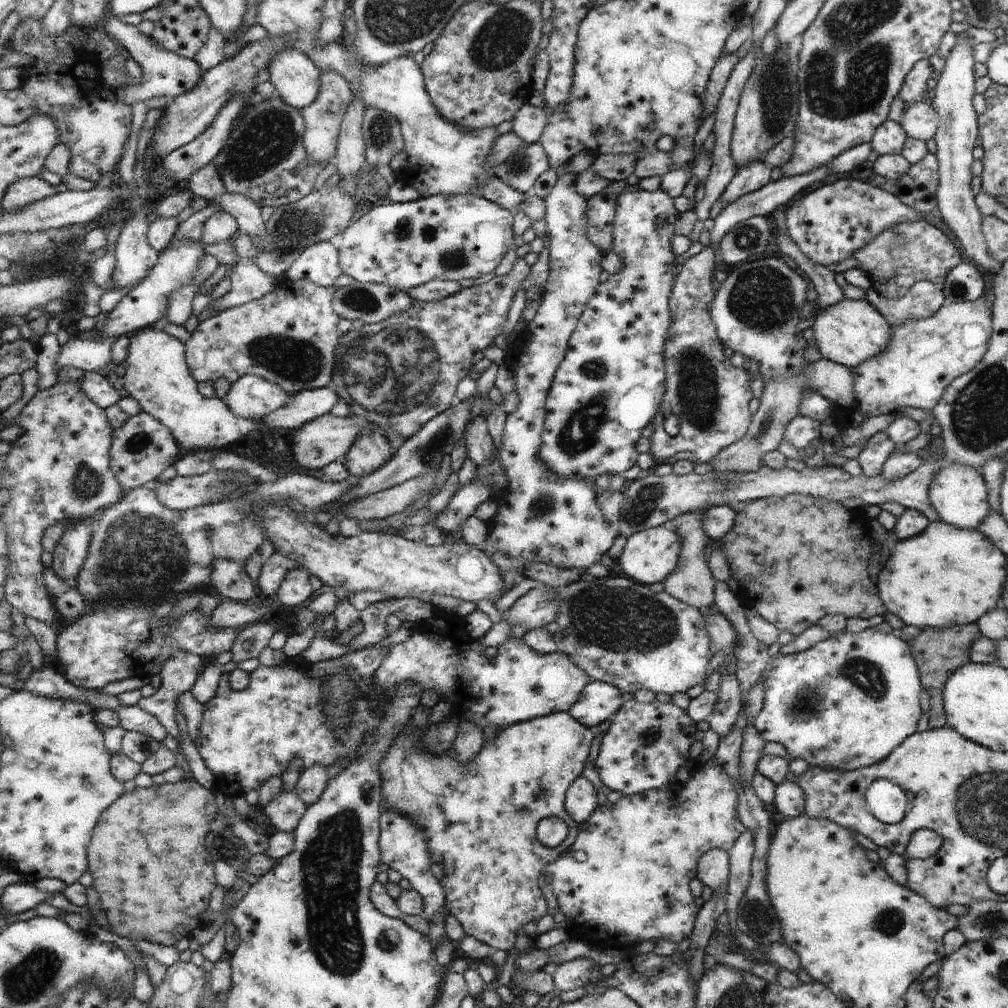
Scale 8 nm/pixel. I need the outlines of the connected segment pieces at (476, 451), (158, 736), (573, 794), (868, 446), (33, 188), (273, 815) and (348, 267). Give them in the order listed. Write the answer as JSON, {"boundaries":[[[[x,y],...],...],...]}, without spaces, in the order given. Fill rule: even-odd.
{"boundaries":[[[[483,414],[477,415],[466,432],[465,447],[476,465],[485,464],[494,455],[494,442],[488,429],[488,420]]],[[[121,705],[115,712],[119,715],[120,726],[125,730],[148,734],[160,743],[167,738],[167,729],[161,724],[161,721],[140,706]]],[[[581,776],[569,787],[566,796],[566,809],[568,813],[579,824],[587,822],[591,815],[597,810],[597,788],[593,786],[591,780]]],[[[879,431],[870,436],[863,449],[858,453],[856,461],[866,477],[877,476],[882,471],[882,463],[895,448],[885,431]]],[[[20,178],[7,187],[4,194],[4,208],[11,210],[51,195],[53,195],[51,185],[43,182],[41,178]]],[[[281,790],[279,796],[266,804],[264,812],[278,831],[293,833],[300,825],[307,807],[296,790],[292,792]]],[[[438,194],[412,203],[391,203],[370,210],[343,232],[340,265],[344,274],[362,283],[377,283],[402,291],[441,279],[461,282],[463,278],[481,278],[493,272],[509,248],[515,246],[513,225],[515,211],[486,198],[467,195]]]]}

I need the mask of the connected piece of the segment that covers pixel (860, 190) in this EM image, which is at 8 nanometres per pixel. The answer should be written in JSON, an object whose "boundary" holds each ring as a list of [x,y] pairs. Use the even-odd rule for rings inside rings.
{"boundary":[[[838,179],[831,184],[819,186],[799,199],[789,201],[784,211],[783,220],[790,239],[801,249],[803,254],[821,266],[829,266],[831,263],[850,258],[852,252],[867,244],[881,229],[887,228],[893,223],[920,219],[919,212],[901,204],[892,194],[871,183],[855,179]]]}

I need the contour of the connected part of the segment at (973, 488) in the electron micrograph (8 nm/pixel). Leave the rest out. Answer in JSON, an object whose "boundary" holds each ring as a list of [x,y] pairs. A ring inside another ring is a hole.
{"boundary":[[[951,463],[935,471],[928,482],[928,504],[944,523],[960,529],[976,529],[988,515],[986,488],[977,469],[961,463]]]}

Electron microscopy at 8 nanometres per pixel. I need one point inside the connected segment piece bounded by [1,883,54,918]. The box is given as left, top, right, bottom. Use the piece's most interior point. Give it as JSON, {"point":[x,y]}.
{"point":[14,901]}

